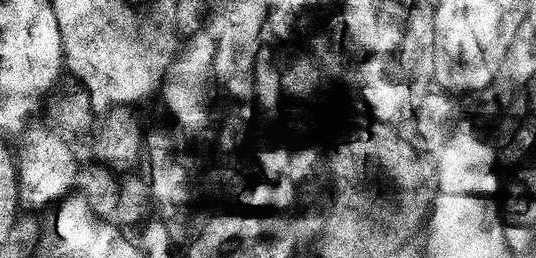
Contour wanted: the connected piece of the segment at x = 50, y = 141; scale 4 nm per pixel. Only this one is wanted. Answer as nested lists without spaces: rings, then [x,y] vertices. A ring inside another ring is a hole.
[[[30,121],[22,129],[21,153],[16,153],[18,203],[26,209],[37,210],[64,199],[78,183],[80,165],[74,157],[71,143],[50,121]],[[73,187],[73,188],[72,188]]]

